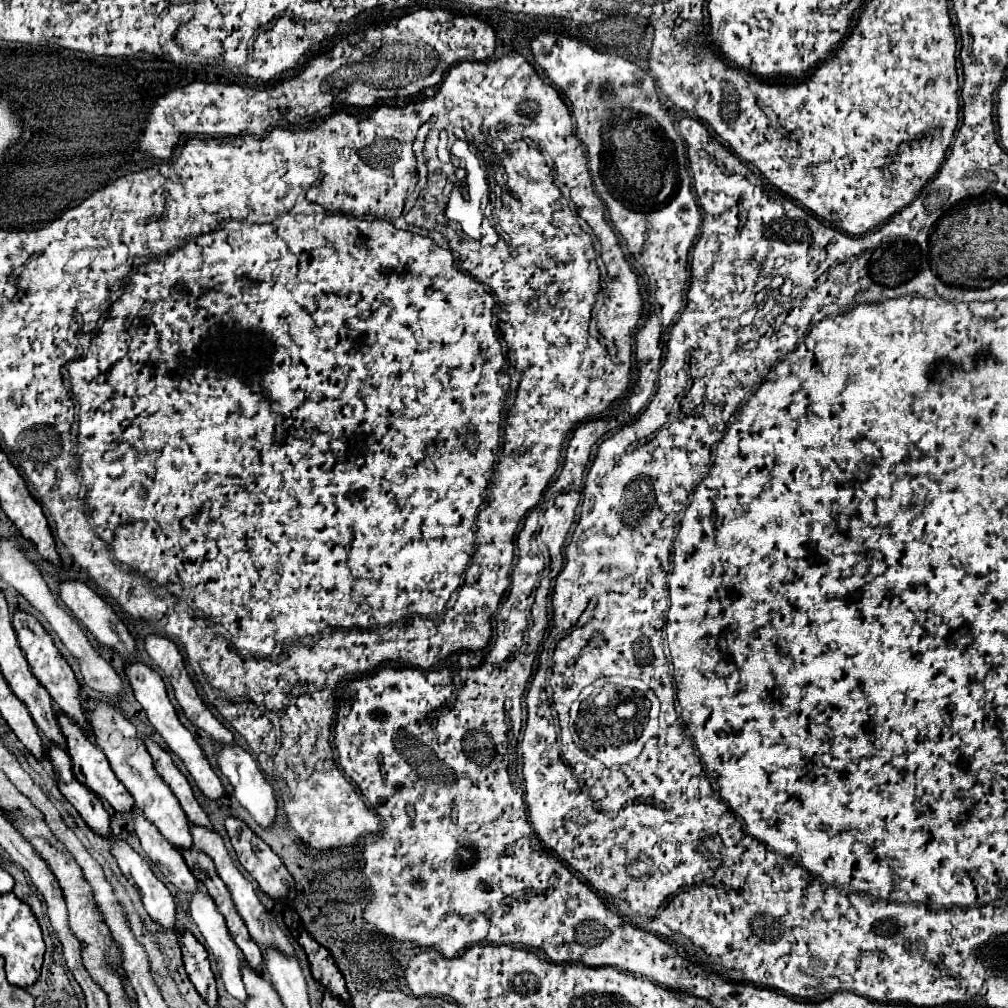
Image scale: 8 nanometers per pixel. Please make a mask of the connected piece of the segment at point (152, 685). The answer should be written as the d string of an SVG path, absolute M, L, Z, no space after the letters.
M142 662L124 664L124 672L126 672L128 682L130 682L132 690L134 690L136 700L138 700L138 702L142 704L142 708L146 710L148 720L150 720L152 726L162 734L162 738L166 740L168 748L170 748L174 754L178 754L178 756L182 758L182 762L186 764L188 772L190 772L192 778L196 780L198 788L202 790L202 794L208 796L208 798L212 798L212 800L220 798L222 792L224 792L224 790L222 790L222 784L220 784L218 776L214 774L214 770L210 768L210 764L208 764L206 756L202 754L202 748L196 744L194 736L192 736L192 734L180 724L180 720L178 720L178 716L176 716L176 710L174 710L174 706L172 706L170 700L168 700L168 694L166 694L164 682L162 682L162 678L158 676L158 672L154 672L150 666L146 666L146 664L142 664Z

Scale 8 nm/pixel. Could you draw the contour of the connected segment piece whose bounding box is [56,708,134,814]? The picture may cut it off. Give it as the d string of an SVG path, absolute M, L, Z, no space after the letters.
M56 708L56 716L58 716L58 726L60 726L60 730L62 730L64 738L66 738L66 752L68 752L68 756L70 756L70 760L72 760L72 772L74 772L76 780L78 780L80 784L88 786L92 792L96 792L98 798L108 800L116 812L120 812L120 814L124 814L124 812L132 814L132 810L134 810L132 796L130 796L130 792L124 788L124 784L116 778L116 774L112 772L112 768L110 768L110 764L108 764L104 752L102 752L98 746L94 746L94 744L88 740L88 736L84 734L84 730L82 730L76 722L72 722L72 718L68 718L66 714L62 714L58 708Z

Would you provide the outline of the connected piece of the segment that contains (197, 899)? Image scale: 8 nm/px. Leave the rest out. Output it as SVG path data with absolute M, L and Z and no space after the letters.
M200 884L200 890L196 890L196 894L192 894L190 898L190 916L192 920L196 922L198 930L202 932L208 948L212 950L214 958L216 958L216 968L218 968L218 974L220 978L224 980L224 986L228 990L228 994L232 994L234 998L238 998L240 1002L246 1002L246 990L244 990L244 984L242 984L242 974L240 974L240 948L234 944L228 928L226 928L226 922L224 922L224 916L218 912L214 900L210 898L210 894L206 892L206 888Z

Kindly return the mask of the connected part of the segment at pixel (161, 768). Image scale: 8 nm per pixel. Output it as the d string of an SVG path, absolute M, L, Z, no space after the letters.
M146 738L144 744L146 744L146 748L148 748L148 752L150 752L152 760L154 760L156 772L158 772L160 778L170 786L170 790L174 792L174 796L180 800L180 806L182 806L182 810L186 812L188 820L190 820L192 824L212 828L212 824L210 824L206 812L204 812L204 810L200 808L200 804L196 802L194 792L192 792L192 788L190 788L186 776L174 766L170 754L164 752L152 738Z

